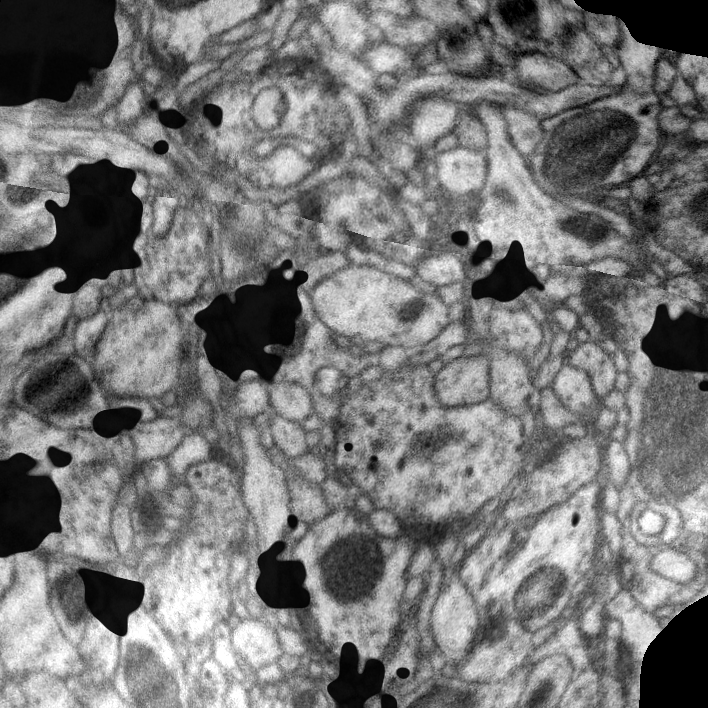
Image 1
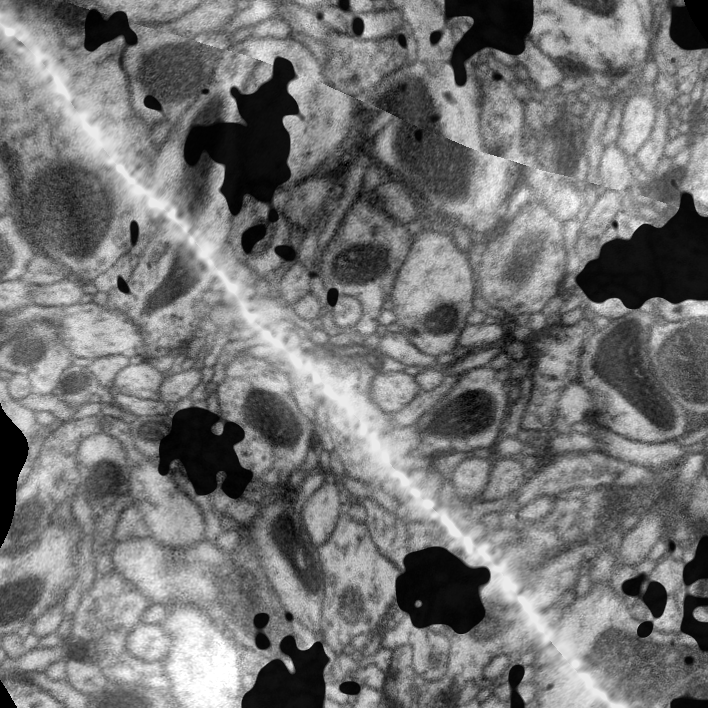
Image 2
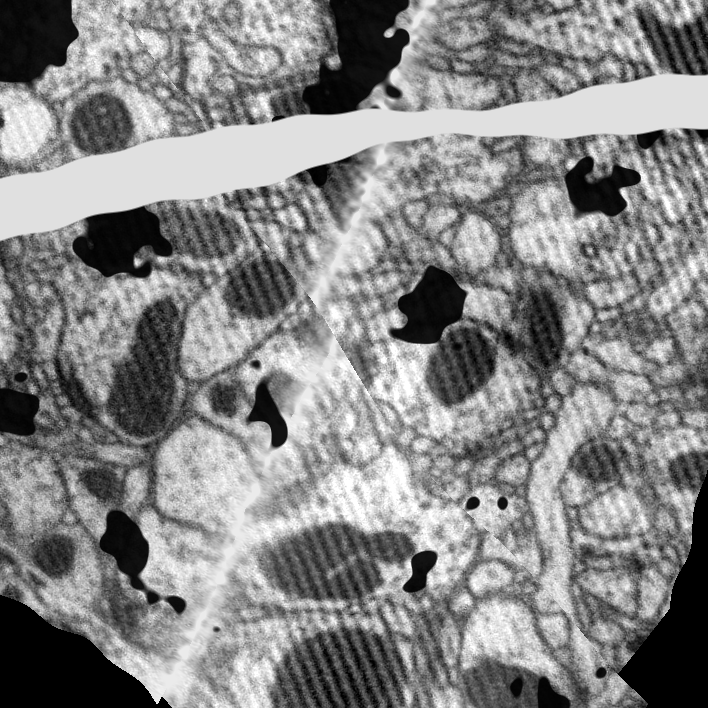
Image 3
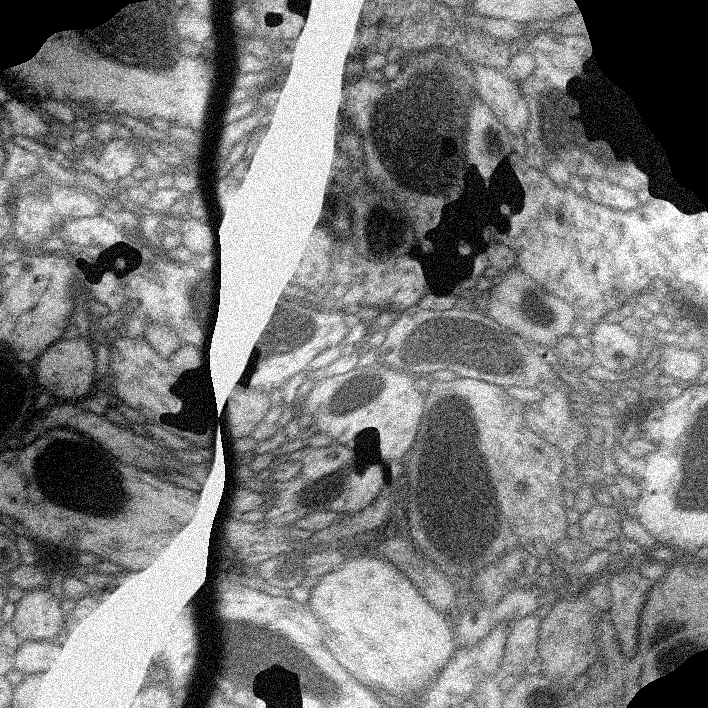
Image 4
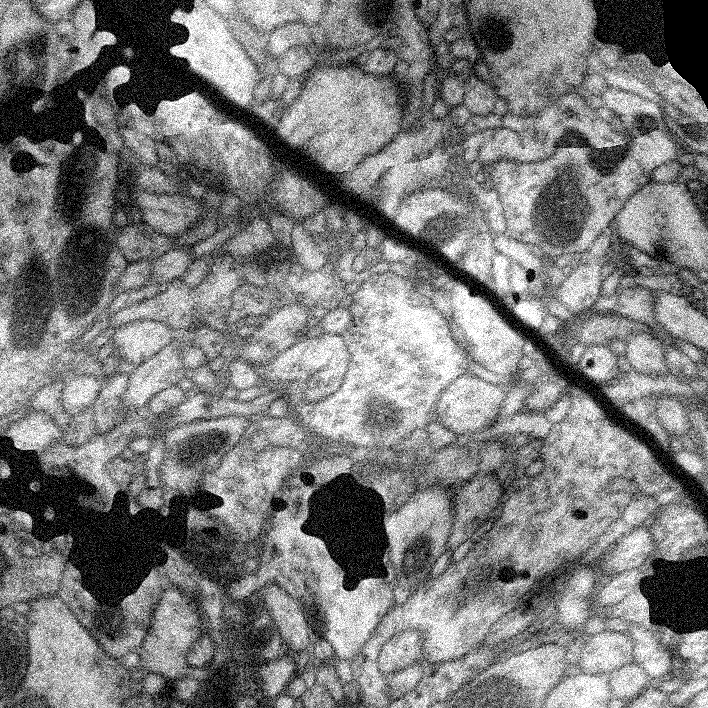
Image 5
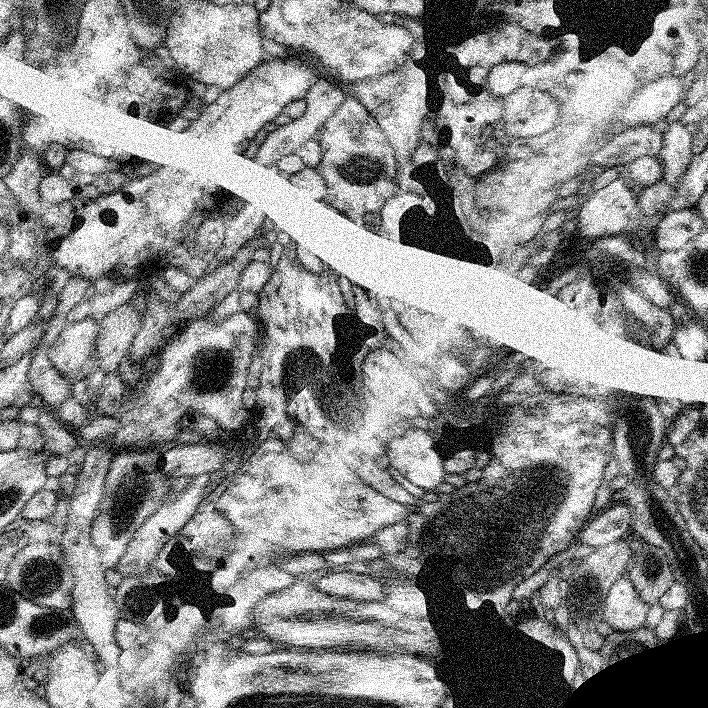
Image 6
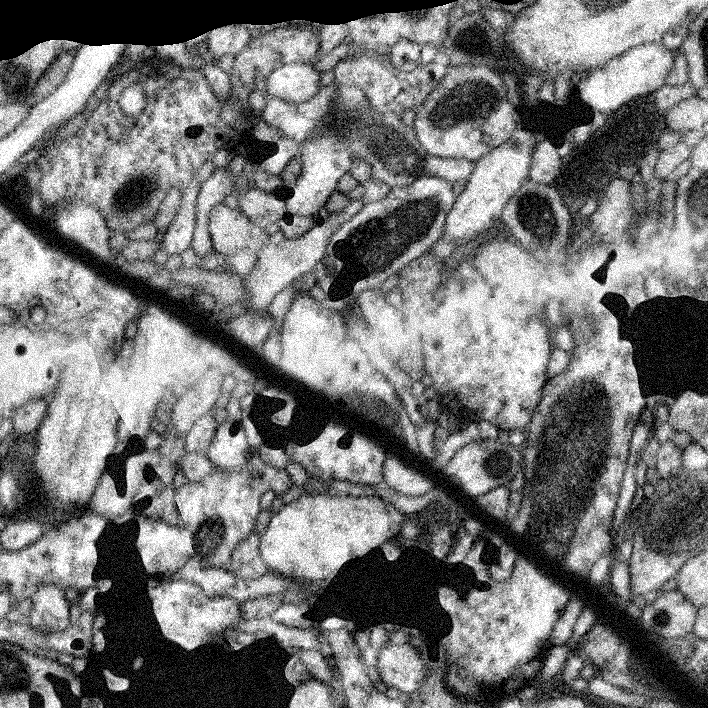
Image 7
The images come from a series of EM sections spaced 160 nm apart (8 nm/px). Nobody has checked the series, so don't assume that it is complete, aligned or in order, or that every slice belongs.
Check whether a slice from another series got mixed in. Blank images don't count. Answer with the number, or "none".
none

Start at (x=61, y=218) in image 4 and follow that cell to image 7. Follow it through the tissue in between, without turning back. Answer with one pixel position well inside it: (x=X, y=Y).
(x=576, y=447)

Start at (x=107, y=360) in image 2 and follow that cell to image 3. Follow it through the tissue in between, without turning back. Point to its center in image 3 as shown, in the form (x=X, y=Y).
(x=484, y=578)

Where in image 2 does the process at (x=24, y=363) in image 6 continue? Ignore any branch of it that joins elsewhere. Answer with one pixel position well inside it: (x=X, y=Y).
(x=55, y=475)

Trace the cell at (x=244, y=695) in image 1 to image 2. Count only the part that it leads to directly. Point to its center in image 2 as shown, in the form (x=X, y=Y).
(x=48, y=401)

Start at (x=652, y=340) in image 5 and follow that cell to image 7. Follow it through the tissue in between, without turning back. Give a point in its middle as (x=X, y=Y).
(x=358, y=698)

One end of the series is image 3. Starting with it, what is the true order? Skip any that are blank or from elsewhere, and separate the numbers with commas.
3, 4, 2, 1, 6, 7, 5

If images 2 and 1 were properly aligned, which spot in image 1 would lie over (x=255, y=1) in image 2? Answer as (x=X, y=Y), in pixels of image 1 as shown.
(x=96, y=288)

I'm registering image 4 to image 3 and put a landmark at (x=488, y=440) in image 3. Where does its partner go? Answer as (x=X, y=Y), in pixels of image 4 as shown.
(x=31, y=555)

